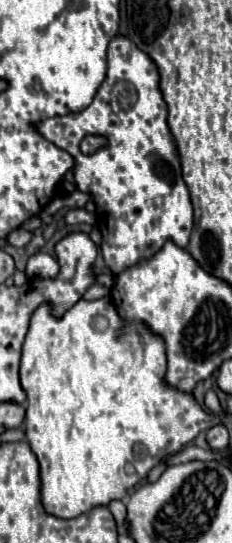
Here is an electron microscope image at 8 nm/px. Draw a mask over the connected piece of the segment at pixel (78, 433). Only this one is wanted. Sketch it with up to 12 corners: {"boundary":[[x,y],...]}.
{"boundary":[[109,298],[21,358],[47,514],[123,500],[201,432]]}

